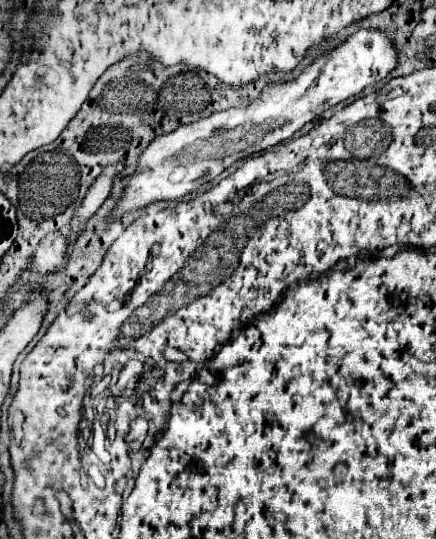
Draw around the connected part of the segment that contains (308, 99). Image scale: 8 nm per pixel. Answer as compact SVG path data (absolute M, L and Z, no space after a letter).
M360 29L334 51L318 57L290 83L268 85L246 109L226 109L172 133L154 137L138 157L134 175L124 181L122 195L112 211L112 219L148 207L158 201L178 201L202 185L214 181L234 161L256 155L272 145L290 139L306 123L326 109L358 95L366 85L382 81L396 67L394 43L380 31Z

